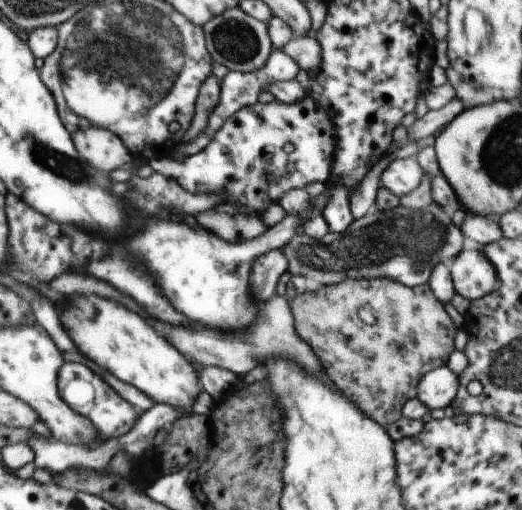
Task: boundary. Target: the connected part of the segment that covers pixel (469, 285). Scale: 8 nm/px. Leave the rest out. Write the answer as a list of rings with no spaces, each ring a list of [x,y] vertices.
[[[462,250],[448,266],[456,292],[469,301],[478,300],[500,286],[496,268],[483,251]]]

